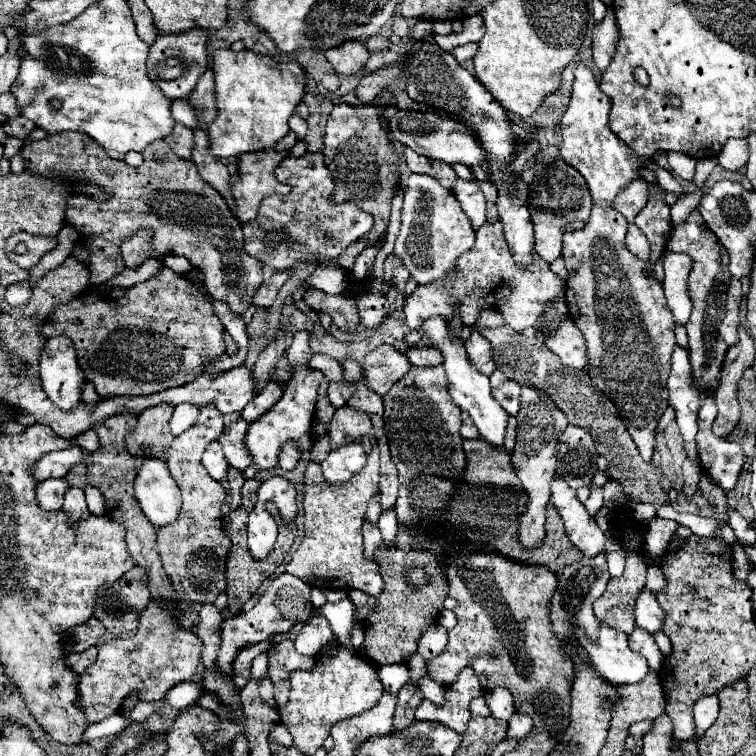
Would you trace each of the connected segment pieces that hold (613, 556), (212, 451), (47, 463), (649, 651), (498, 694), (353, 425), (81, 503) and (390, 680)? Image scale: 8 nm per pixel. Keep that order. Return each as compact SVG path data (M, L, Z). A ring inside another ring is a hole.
M619 550L619 552L611 552L611 554L607 554L608 571L611 577L621 576L625 568L625 563L625 550Z
M211 442L209 448L203 454L203 466L207 468L207 472L215 478L215 480L225 480L227 478L227 470L229 470L229 462L223 456L223 446L221 442Z
M71 444L69 448L45 454L37 462L33 474L35 474L37 482L47 480L47 478L63 478L81 460L83 460L83 448L79 444Z
M637 626L637 628L629 634L629 646L631 646L635 652L639 652L639 654L643 654L643 656L647 658L649 668L651 668L653 672L659 672L659 668L661 668L663 662L665 662L665 656L659 652L659 646L655 644L653 634L649 634L647 630L643 630L643 628Z
M507 688L487 690L485 692L485 700L487 700L489 708L491 708L491 716L495 716L495 718L509 720L515 714L513 696L511 696L511 692L507 692Z
M351 406L337 408L331 424L329 424L329 436L331 436L331 448L339 448L345 442L359 440L361 436L367 436L371 444L375 442L373 434L373 424L371 418L365 412L355 412Z
M69 488L65 494L65 502L63 502L63 510L67 512L67 518L71 520L71 524L77 524L79 520L87 520L87 516L91 514L85 502L85 494L81 488Z
M404 662L380 666L378 674L384 690L393 694L397 694L410 679L410 671Z

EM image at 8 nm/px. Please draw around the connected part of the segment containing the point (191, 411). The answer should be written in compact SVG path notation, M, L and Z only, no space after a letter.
M181 404L181 406L175 406L173 410L173 416L171 416L171 434L173 436L179 436L183 434L187 428L191 428L195 424L195 420L199 418L199 408L191 406L191 404Z

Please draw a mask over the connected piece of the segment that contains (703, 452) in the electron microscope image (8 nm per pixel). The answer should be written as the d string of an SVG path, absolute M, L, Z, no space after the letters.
M701 392L701 410L699 410L699 432L697 432L697 448L705 474L719 484L725 492L733 490L737 476L743 468L745 454L739 442L729 442L725 438L717 438L711 432L711 424L717 416L715 392Z

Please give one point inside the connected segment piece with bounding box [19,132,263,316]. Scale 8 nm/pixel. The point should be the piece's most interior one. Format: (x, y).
(189, 218)

